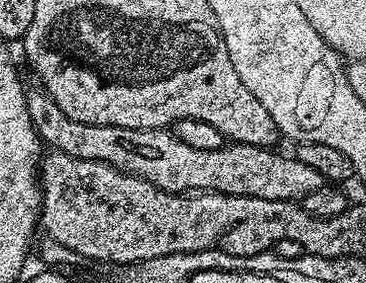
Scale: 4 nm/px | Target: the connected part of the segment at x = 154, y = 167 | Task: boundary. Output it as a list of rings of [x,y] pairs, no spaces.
[[[27,90],[26,108],[32,125],[47,148],[62,151],[73,159],[104,161],[129,175],[139,175],[165,191],[197,193],[219,191],[225,195],[247,195],[268,201],[300,201],[324,185],[316,169],[304,165],[293,154],[277,155],[268,147],[253,147],[247,143],[231,142],[220,149],[192,149],[174,136],[173,130],[120,129],[112,125],[88,125],[72,121],[52,101],[44,90]]]

